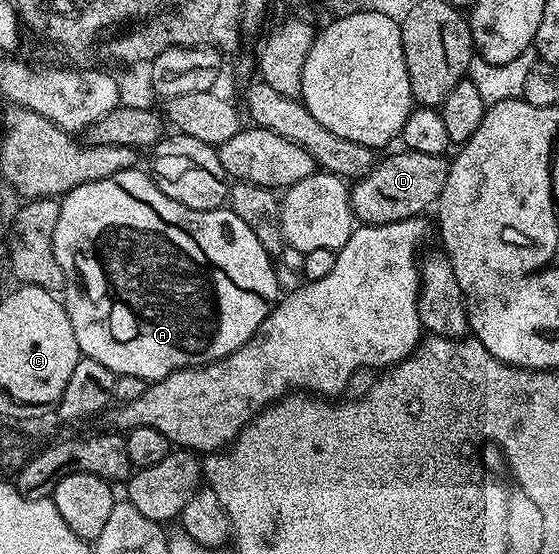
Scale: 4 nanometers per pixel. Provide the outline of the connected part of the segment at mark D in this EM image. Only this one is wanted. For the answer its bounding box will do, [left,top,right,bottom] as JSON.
[349,151,450,225]

